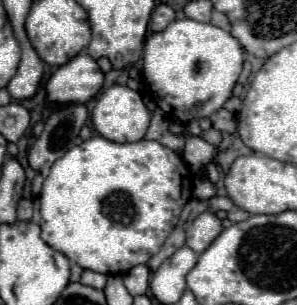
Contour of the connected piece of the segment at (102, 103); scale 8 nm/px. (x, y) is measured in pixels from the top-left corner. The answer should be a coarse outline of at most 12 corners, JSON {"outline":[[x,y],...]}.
{"outline":[[137,90],[101,92],[91,122],[107,140],[145,136],[151,112]]}

